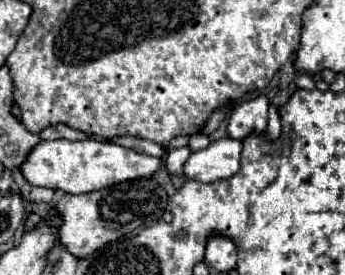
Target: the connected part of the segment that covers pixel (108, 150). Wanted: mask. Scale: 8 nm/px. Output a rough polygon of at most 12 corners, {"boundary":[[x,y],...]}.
{"boundary":[[40,140],[20,172],[84,194],[152,176],[160,158],[100,140]]}

